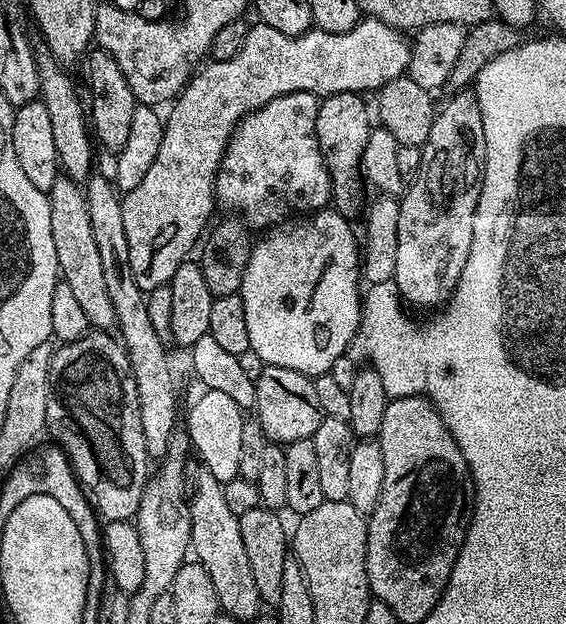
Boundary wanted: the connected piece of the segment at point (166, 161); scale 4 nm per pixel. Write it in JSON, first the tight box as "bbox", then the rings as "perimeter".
{"bbox":[121,18,411,294],"perimeter":[[[373,18],[359,19],[358,25],[344,34],[311,30],[303,36],[289,36],[261,22],[255,25],[247,31],[244,46],[236,55],[227,60],[207,63],[191,76],[177,100],[169,105],[170,117],[167,115],[164,120],[160,154],[156,154],[156,162],[152,162],[140,186],[121,197],[124,235],[128,238],[128,262],[132,278],[136,278],[136,286],[140,286],[143,293],[149,294],[154,288],[169,284],[172,274],[176,274],[176,266],[183,264],[191,255],[194,243],[196,248],[203,239],[211,223],[210,215],[216,209],[214,183],[222,156],[234,137],[234,129],[248,113],[263,108],[272,102],[272,98],[293,92],[312,92],[319,98],[337,92],[373,93],[403,75],[410,67],[411,41],[398,29],[389,28],[384,22]]]}

